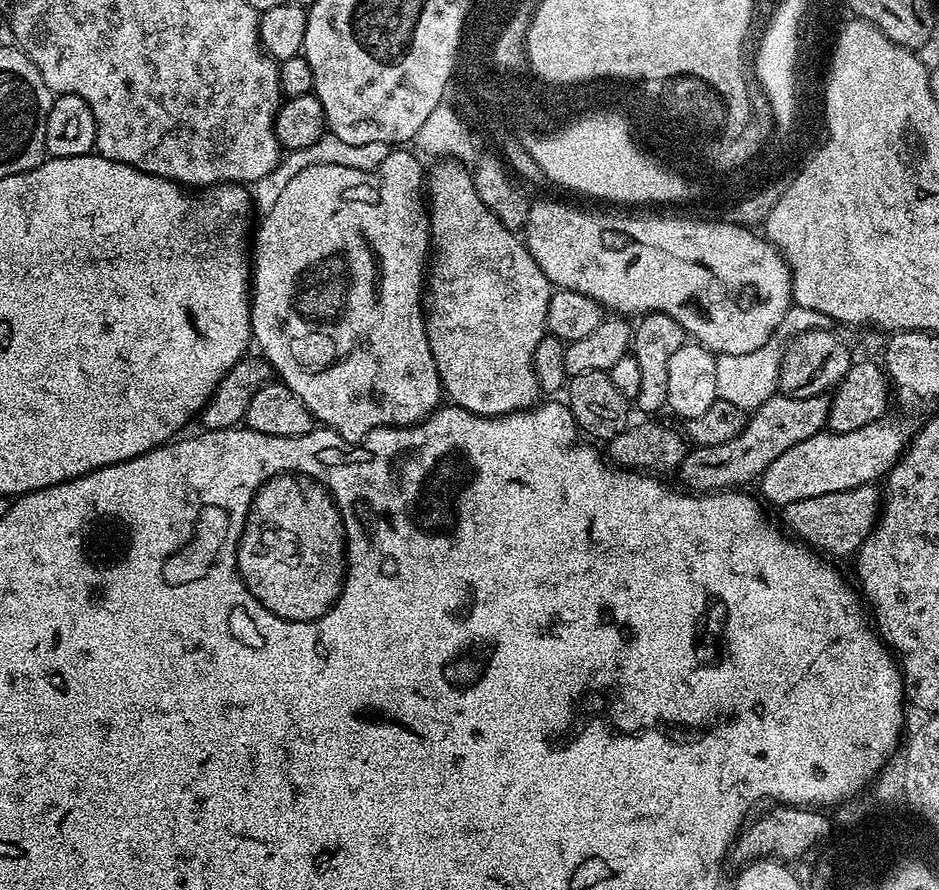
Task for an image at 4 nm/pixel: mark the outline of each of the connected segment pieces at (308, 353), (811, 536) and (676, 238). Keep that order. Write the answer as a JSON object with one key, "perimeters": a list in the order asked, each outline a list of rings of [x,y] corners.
{"perimeters":[[[[408,150],[389,151],[388,157],[382,162],[382,166],[378,166],[372,172],[354,170],[346,166],[330,166],[329,164],[306,166],[306,170],[300,171],[283,188],[278,202],[274,202],[272,209],[263,213],[262,219],[264,221],[261,222],[260,229],[256,232],[256,244],[254,240],[254,259],[250,264],[250,307],[252,309],[252,339],[255,347],[260,347],[257,348],[259,355],[264,356],[270,362],[272,371],[278,377],[279,383],[284,384],[290,390],[294,390],[294,394],[298,394],[298,398],[302,398],[302,402],[306,402],[306,410],[310,410],[310,414],[316,419],[317,425],[334,429],[350,446],[359,445],[367,440],[368,434],[373,428],[407,428],[409,424],[418,424],[421,420],[427,420],[428,415],[435,412],[442,404],[440,375],[438,374],[438,366],[434,362],[434,354],[430,350],[430,342],[424,325],[426,309],[422,303],[426,295],[426,265],[430,260],[430,233],[428,230],[428,209],[426,207],[426,168],[425,165],[420,165],[419,158],[421,159],[421,157],[415,151],[412,151],[413,153],[404,151]]],[[[875,483],[860,484],[854,490],[818,494],[818,498],[795,500],[794,502],[783,505],[783,507],[779,509],[781,520],[779,520],[779,523],[783,525],[797,541],[803,542],[809,549],[815,550],[825,557],[836,558],[832,556],[848,555],[848,557],[851,557],[853,554],[859,552],[862,542],[872,533],[872,527],[875,526],[876,520],[880,517],[882,492],[879,487],[876,487],[877,485]]],[[[540,200],[537,204],[535,201],[529,207],[528,220],[522,229],[522,239],[527,244],[534,262],[538,262],[542,274],[546,274],[546,278],[556,288],[565,288],[566,290],[574,290],[578,294],[586,294],[586,298],[594,298],[594,302],[598,302],[601,308],[624,318],[639,318],[650,312],[670,314],[670,318],[674,318],[674,322],[678,322],[678,326],[682,326],[685,333],[693,341],[703,344],[709,352],[721,356],[750,354],[754,350],[766,346],[777,335],[780,324],[784,317],[789,315],[794,303],[792,299],[792,272],[784,263],[784,257],[759,231],[748,226],[744,226],[740,230],[722,226],[711,234],[703,228],[688,225],[686,222],[654,222],[653,220],[649,222],[645,222],[645,220],[614,222],[610,220],[610,211],[608,210],[583,212],[582,209],[575,208],[572,204],[563,204],[560,200]]]]}

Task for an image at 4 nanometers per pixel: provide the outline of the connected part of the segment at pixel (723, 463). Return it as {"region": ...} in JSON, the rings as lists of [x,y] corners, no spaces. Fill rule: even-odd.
{"region":[[[772,395],[749,415],[748,424],[742,434],[738,434],[738,438],[730,438],[730,442],[722,442],[722,446],[693,447],[678,469],[679,483],[693,494],[703,494],[717,490],[736,490],[748,486],[751,480],[752,483],[759,481],[766,466],[770,466],[770,462],[774,462],[774,458],[778,458],[783,451],[827,429],[828,401],[827,395],[810,398]]]}

